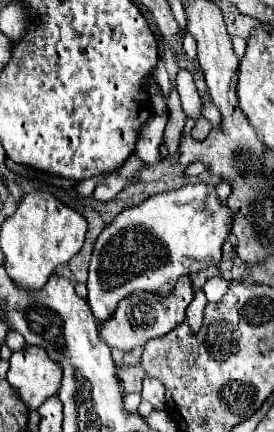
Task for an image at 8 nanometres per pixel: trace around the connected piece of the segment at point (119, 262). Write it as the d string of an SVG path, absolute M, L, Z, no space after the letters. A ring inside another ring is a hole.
M186 184L178 190L154 194L138 206L120 212L100 232L88 272L88 304L98 320L114 314L120 300L132 292L170 294L178 278L216 266L222 256L222 244L228 238L232 214L222 204L214 188L206 184ZM210 194L210 208L206 198Z

